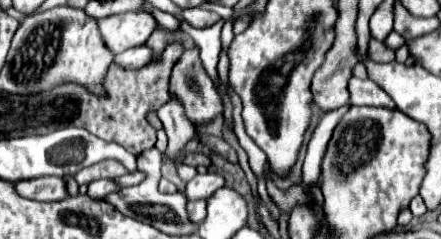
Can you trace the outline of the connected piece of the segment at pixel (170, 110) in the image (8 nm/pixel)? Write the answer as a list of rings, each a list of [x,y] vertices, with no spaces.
[[[170,93],[168,103],[158,111],[158,117],[164,123],[164,129],[168,133],[168,155],[180,153],[188,139],[194,135],[196,127],[184,119],[184,107],[180,107],[180,101]]]

